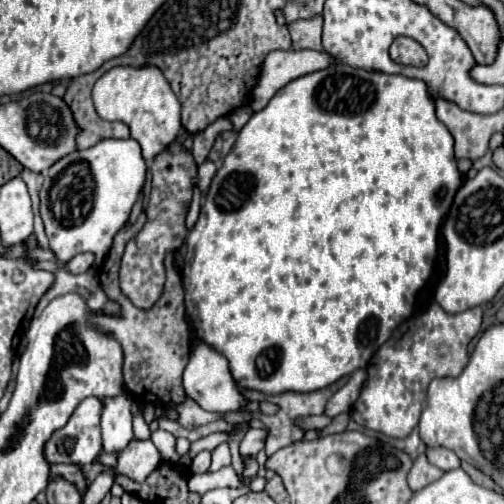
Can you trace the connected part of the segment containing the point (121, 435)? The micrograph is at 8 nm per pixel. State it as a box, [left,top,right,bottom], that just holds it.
[101,394,133,452]

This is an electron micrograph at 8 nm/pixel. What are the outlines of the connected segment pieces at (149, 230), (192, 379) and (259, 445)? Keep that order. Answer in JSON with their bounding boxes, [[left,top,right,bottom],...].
[[121,140,197,310],[183,340,245,412],[239,428,267,458]]

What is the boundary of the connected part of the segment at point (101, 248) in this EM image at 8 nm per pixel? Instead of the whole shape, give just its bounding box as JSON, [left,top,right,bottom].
[39,140,147,264]

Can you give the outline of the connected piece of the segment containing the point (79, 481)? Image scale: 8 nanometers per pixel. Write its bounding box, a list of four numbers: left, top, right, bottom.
[51,464,85,490]

